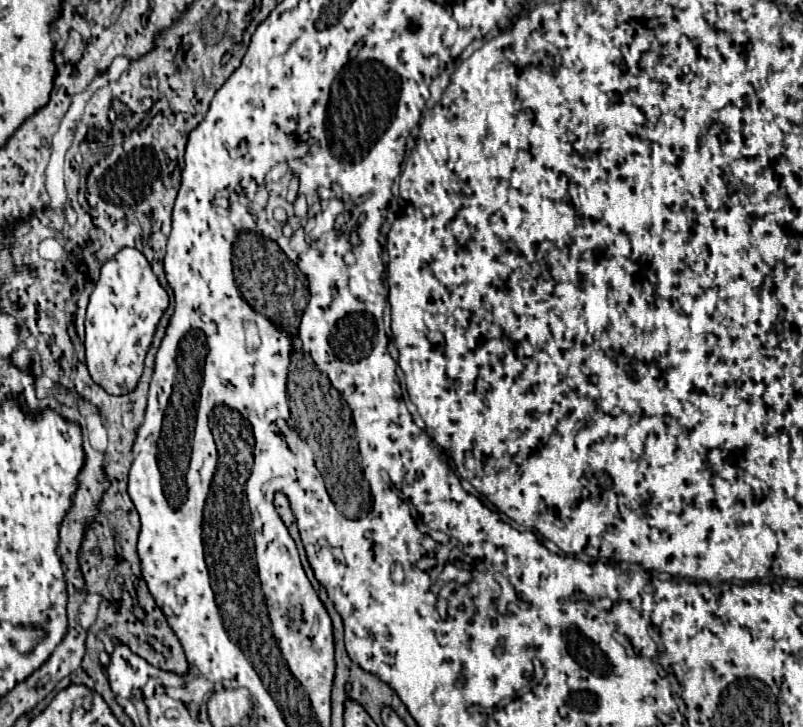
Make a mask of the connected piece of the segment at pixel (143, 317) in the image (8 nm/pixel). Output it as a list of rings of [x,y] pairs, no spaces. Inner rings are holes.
[[[125,247],[101,267],[101,277],[89,297],[89,307],[85,317],[85,331],[87,331],[85,353],[87,353],[87,369],[91,379],[99,387],[103,387],[109,395],[127,395],[139,385],[145,355],[153,343],[159,319],[163,317],[167,307],[169,307],[169,295],[159,285],[157,275],[153,273],[147,257],[139,249]]]

